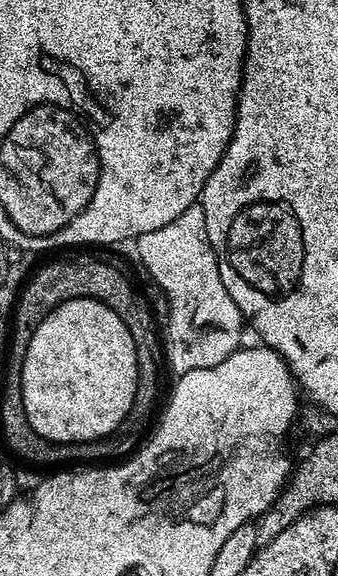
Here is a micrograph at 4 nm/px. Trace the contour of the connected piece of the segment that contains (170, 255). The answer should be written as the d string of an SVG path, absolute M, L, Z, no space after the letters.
M201 203L188 206L188 210L184 210L180 218L172 218L168 226L160 226L160 230L148 230L148 234L140 234L133 241L132 247L139 262L146 267L147 274L162 287L162 292L170 303L170 313L166 316L166 360L174 374L216 366L238 351L243 343L244 317L236 302L223 299L228 297L228 289L224 286L224 278L220 278L218 256L208 238L208 226L204 222Z

